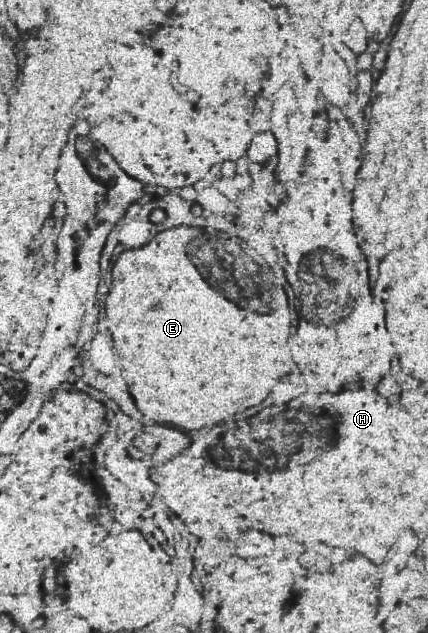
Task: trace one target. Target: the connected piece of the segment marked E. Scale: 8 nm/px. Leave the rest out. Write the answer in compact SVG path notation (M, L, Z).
M197 226L197 228L171 228L159 234L155 240L151 240L147 246L137 250L127 250L117 264L117 278L113 282L113 290L107 296L107 320L109 320L109 332L115 340L115 346L119 350L121 362L123 362L123 374L129 382L129 390L133 394L133 400L141 414L147 420L153 420L157 424L175 426L185 432L203 432L211 428L213 424L239 414L241 410L253 408L263 404L277 382L281 382L285 376L291 374L293 366L293 352L289 346L289 334L291 334L291 310L287 304L287 298L283 292L275 290L271 268L267 268L265 260L259 256L255 248L251 248L245 240L235 238L227 232L209 228L209 226Z

